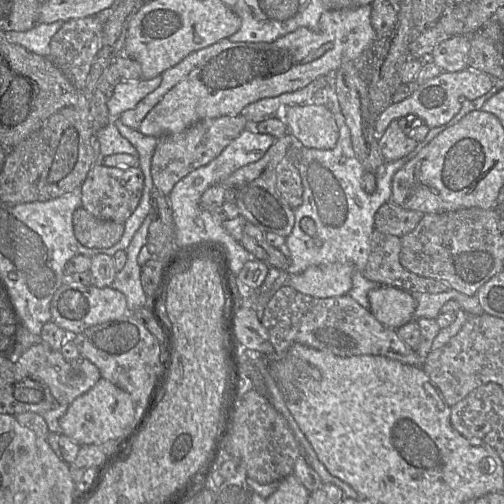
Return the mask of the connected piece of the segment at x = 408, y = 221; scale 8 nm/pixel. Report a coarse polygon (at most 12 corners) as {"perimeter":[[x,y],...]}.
{"perimeter":[[390,200],[377,210],[374,228],[401,238],[423,215]]}

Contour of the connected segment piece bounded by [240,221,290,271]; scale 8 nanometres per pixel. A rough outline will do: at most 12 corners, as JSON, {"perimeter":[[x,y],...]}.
{"perimeter":[[247,221],[240,243],[255,259],[287,271],[290,259]]}

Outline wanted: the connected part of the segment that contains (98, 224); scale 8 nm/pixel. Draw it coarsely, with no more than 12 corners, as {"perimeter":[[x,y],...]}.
{"perimeter":[[73,212],[75,237],[87,248],[110,248],[124,223]]}

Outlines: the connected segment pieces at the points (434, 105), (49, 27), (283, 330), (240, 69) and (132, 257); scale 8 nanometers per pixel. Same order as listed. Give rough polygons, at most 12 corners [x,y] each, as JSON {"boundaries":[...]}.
{"boundaries":[[[470,68],[443,71],[376,120],[381,138],[409,114],[429,129],[445,125],[493,78]],[[63,21],[39,22],[27,31],[5,31],[9,42],[47,57]],[[282,285],[262,325],[281,359],[294,343],[337,356],[417,353],[349,295]],[[372,6],[318,31],[189,54],[120,121],[146,136],[240,115],[376,41]],[[149,213],[126,249],[110,285],[129,313],[147,306],[138,255],[148,243]]]}

